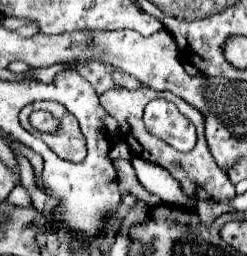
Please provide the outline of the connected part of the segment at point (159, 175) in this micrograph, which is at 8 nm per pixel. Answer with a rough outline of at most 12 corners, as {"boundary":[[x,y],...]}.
{"boundary":[[131,160],[139,184],[167,204],[189,206],[167,170]]}

